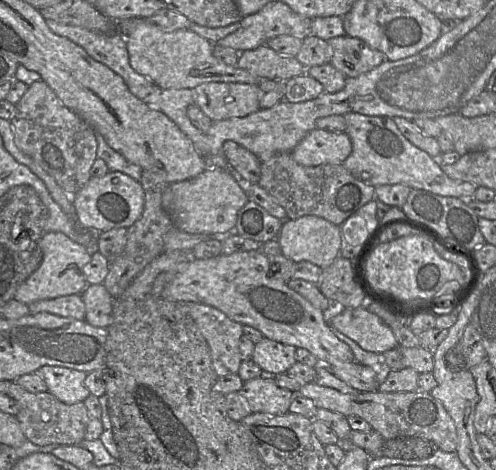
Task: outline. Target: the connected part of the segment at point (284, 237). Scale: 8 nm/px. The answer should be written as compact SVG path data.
M305 215L297 219L286 218L276 240L283 255L294 263L307 261L325 269L340 256L342 234L340 226L322 217Z

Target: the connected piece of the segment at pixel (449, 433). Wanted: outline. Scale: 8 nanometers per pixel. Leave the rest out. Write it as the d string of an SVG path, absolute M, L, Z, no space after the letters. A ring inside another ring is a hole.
M314 382L302 384L297 392L313 401L317 408L324 408L346 417L358 416L367 421L373 431L385 440L398 437L419 437L435 443L439 450L454 452L458 437L456 426L441 401L430 392L363 392L345 394L334 388L320 386Z

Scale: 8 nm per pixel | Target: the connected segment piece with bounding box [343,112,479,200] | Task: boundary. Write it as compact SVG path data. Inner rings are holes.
M356 112L343 115L345 132L350 137L352 152L343 162L356 179L371 185L403 184L411 189L422 189L441 196L469 200L477 189L475 184L450 178L436 158L413 145L403 136L391 117L367 116Z

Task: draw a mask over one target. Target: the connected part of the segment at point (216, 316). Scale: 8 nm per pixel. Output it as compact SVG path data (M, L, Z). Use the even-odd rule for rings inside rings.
M194 302L181 303L184 312L193 318L207 343L217 376L237 374L242 362L239 341L243 336L243 325L232 321L212 306Z

